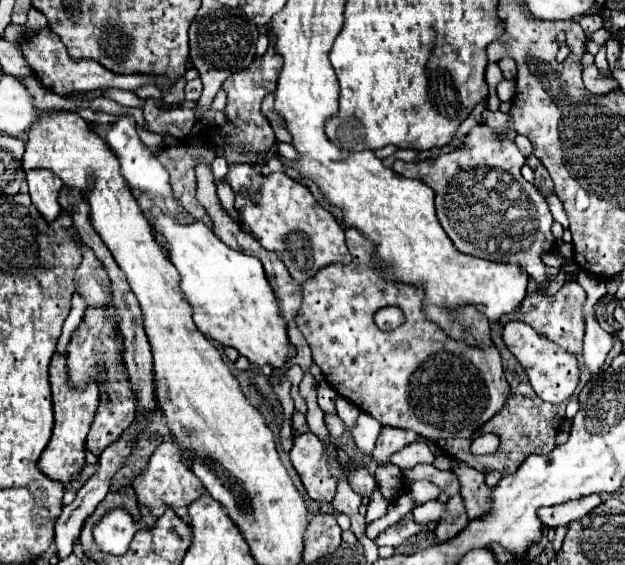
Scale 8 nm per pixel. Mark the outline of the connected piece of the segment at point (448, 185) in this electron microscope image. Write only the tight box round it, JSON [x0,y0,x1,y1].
[392,124,554,286]

